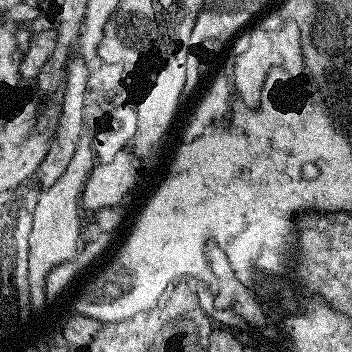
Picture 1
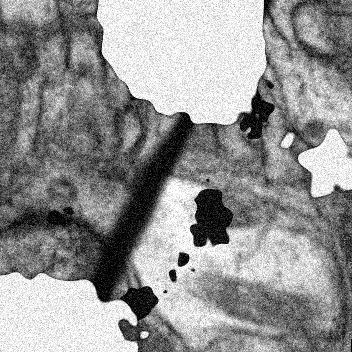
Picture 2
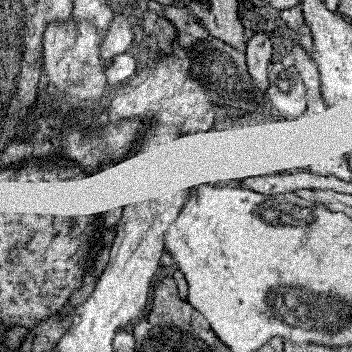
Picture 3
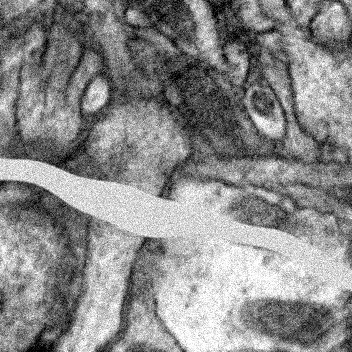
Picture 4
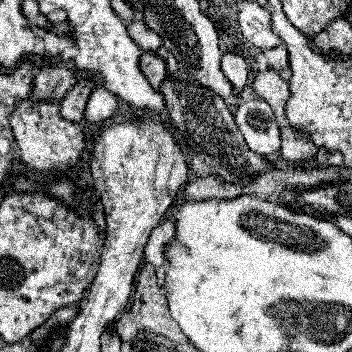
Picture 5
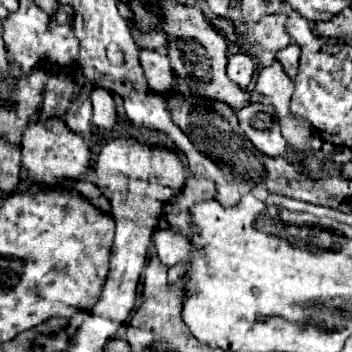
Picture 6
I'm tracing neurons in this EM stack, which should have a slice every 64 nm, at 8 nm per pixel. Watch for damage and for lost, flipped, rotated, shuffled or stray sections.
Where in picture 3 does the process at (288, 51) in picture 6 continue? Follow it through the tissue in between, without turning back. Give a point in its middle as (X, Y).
(295, 18)

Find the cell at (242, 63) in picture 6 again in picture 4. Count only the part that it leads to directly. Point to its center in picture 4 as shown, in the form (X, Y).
(238, 60)

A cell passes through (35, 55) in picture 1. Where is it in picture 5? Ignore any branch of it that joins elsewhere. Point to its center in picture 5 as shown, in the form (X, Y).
(340, 37)

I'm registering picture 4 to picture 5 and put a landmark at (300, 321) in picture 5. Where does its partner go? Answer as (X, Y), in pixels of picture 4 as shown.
(286, 323)

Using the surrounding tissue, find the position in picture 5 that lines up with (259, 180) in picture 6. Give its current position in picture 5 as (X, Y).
(253, 180)

